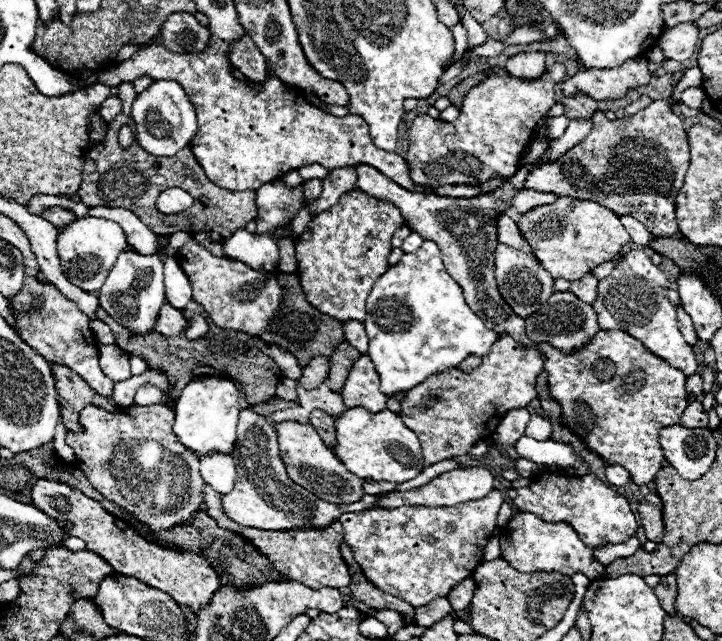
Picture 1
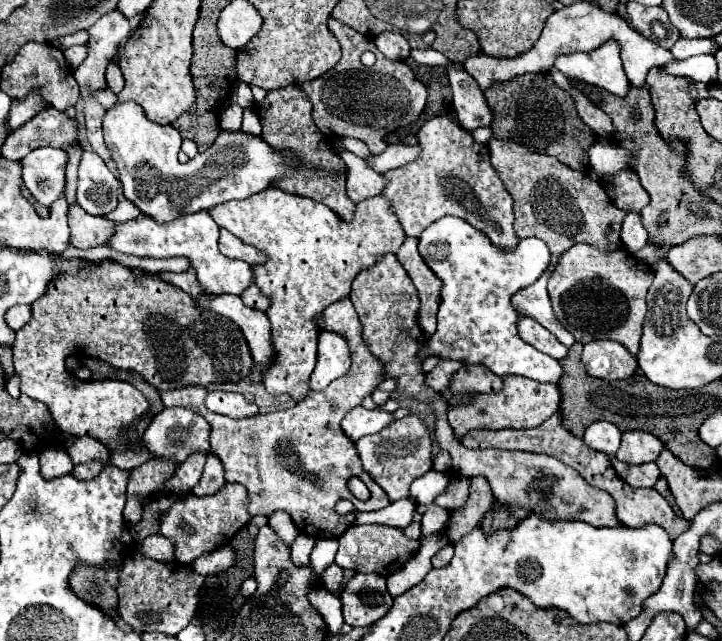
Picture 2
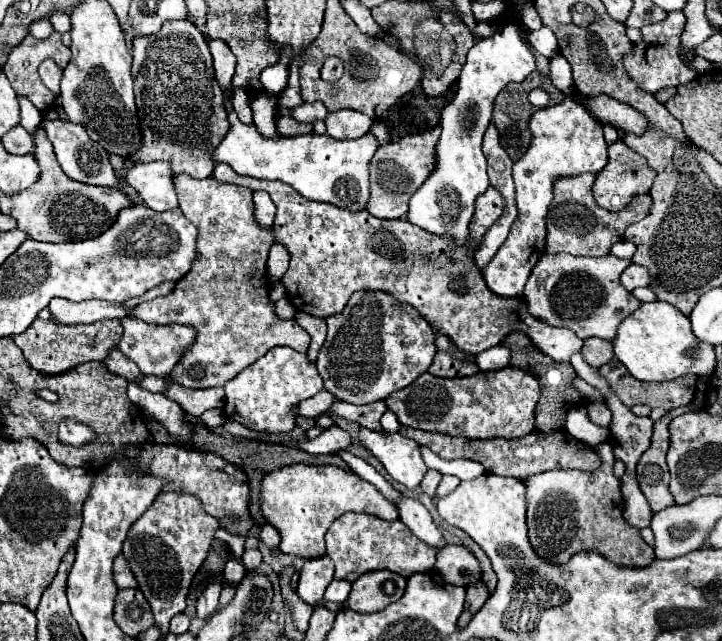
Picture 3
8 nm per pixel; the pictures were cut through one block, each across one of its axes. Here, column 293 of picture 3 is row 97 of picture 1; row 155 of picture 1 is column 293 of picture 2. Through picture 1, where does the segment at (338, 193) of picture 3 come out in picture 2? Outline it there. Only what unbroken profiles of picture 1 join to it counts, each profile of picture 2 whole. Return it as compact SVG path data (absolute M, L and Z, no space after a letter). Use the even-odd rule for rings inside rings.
M118 100L108 108L102 130L106 148L116 162L124 196L136 202L142 214L148 214L158 222L170 222L178 218L178 214L208 210L228 200L250 198L302 168L302 162L294 152L278 150L260 136L224 128L220 128L214 144L204 154L180 164L178 153L183 141L180 133L172 125L163 126L148 120L146 112L132 100Z

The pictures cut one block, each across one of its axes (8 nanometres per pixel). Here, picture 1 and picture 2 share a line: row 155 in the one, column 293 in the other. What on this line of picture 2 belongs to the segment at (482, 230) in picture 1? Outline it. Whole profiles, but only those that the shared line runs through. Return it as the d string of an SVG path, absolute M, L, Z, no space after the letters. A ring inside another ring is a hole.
M300 534L296 538L296 542L292 544L292 562L296 566L308 566L308 556L310 556L312 546L314 546L314 540L304 536L304 534Z

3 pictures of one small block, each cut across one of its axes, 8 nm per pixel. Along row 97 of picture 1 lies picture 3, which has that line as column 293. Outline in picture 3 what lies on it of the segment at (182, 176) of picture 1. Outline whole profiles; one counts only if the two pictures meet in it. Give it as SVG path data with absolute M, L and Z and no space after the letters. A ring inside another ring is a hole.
M282 114L278 120L280 120L280 122L276 122L276 130L278 130L282 136L298 136L300 132L302 132L302 134L312 132L312 124L296 122L290 114Z

